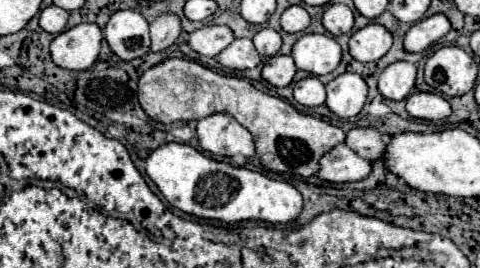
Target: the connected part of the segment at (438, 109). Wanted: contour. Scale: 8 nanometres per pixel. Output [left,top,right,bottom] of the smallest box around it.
[407,92,451,122]

